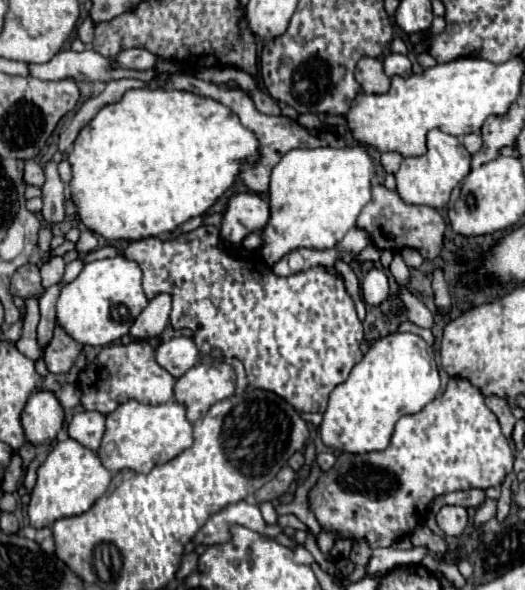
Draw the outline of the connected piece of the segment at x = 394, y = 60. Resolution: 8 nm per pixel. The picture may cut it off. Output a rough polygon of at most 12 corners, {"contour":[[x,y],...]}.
{"contour":[[390,53],[384,59],[388,77],[408,77],[412,63],[406,55]]}

